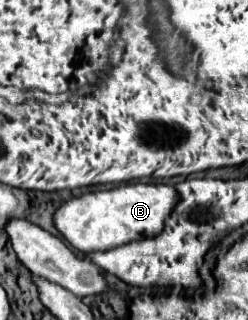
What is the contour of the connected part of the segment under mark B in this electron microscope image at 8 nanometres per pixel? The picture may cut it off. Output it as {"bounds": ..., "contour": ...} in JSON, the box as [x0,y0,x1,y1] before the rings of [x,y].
{"bounds":[54,184,178,254],"contour":[[[120,184],[110,190],[86,192],[60,204],[54,212],[54,226],[68,244],[84,254],[94,250],[110,250],[138,240],[140,236],[160,234],[174,202],[178,202],[178,194],[168,184]]]}

